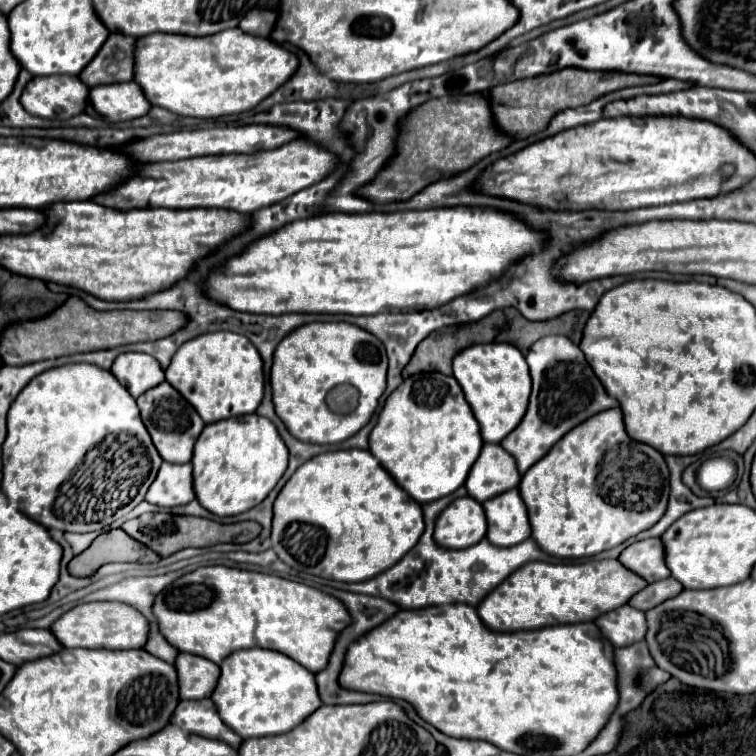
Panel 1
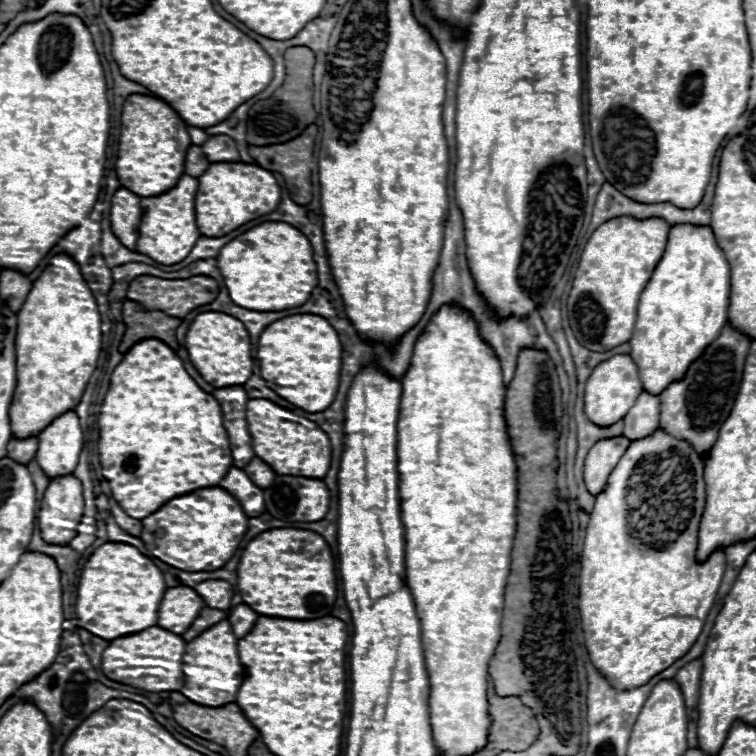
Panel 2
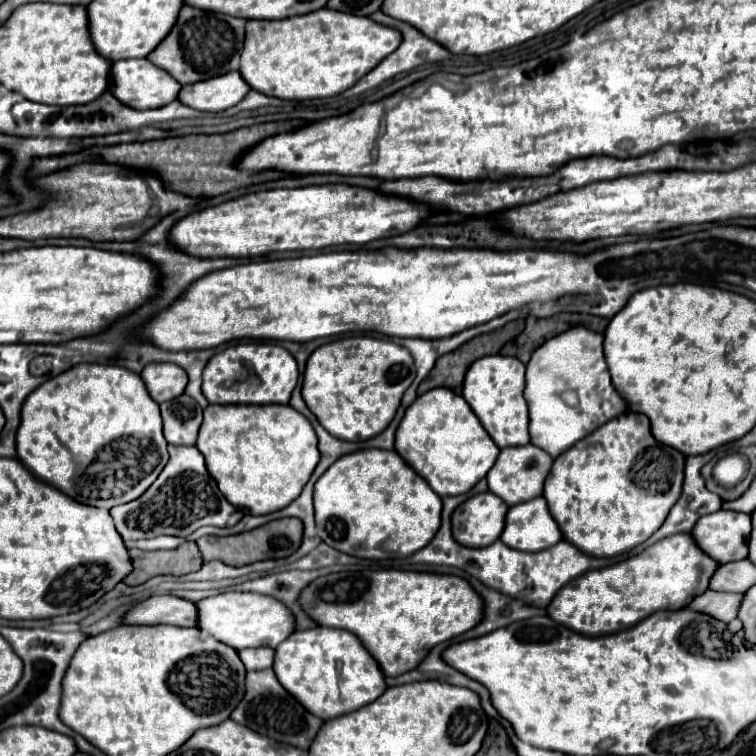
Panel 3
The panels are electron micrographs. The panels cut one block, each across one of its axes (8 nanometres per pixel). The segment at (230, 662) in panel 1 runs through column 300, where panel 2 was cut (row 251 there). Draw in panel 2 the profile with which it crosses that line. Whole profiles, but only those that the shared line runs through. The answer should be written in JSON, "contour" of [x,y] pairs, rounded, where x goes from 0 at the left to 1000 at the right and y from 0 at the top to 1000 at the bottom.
{"contour":[[[889,299],[870,354],[844,399],[844,423],[833,447],[833,471],[844,487],[849,516],[870,524],[892,503],[902,503],[910,481],[950,447],[963,418],[966,352],[937,299]]]}

